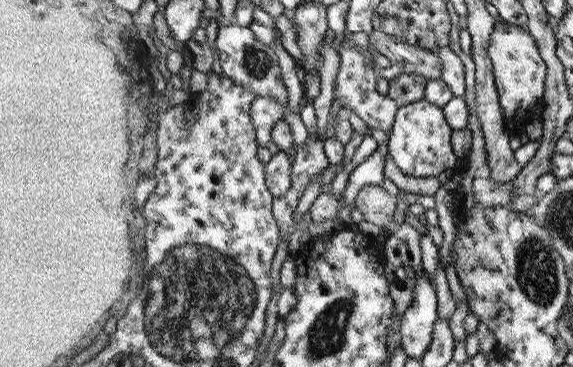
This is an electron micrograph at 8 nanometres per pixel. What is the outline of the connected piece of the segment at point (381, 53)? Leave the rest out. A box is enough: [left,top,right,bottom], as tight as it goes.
[365,30,442,80]

